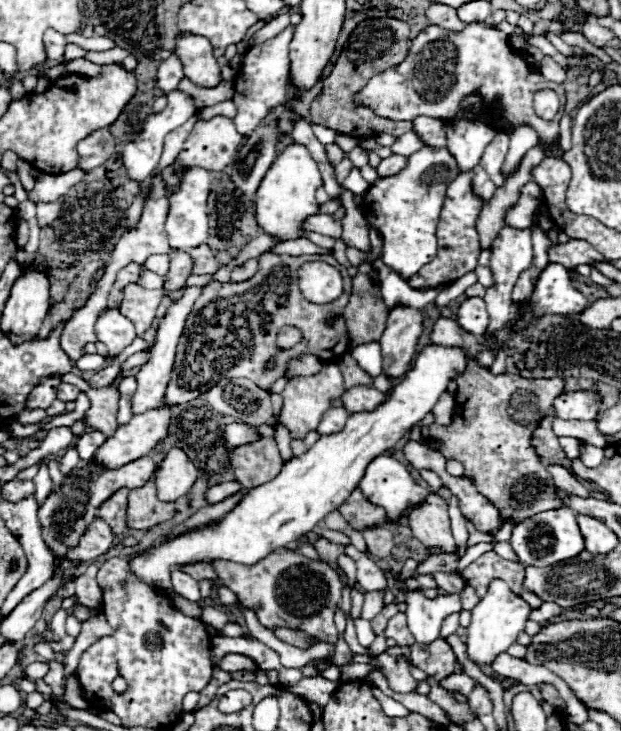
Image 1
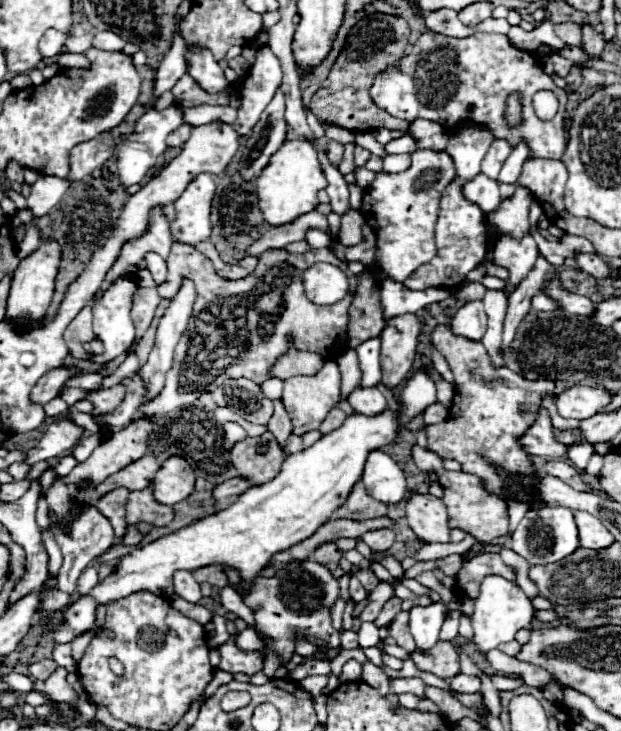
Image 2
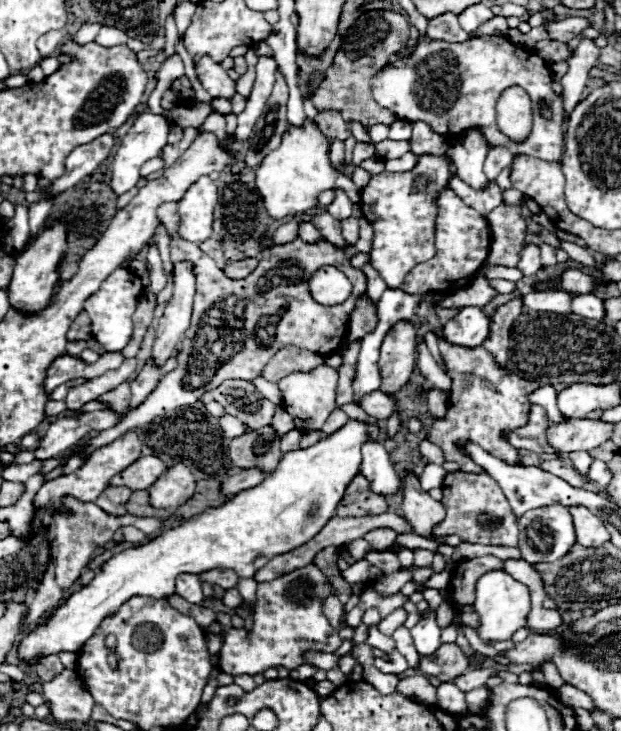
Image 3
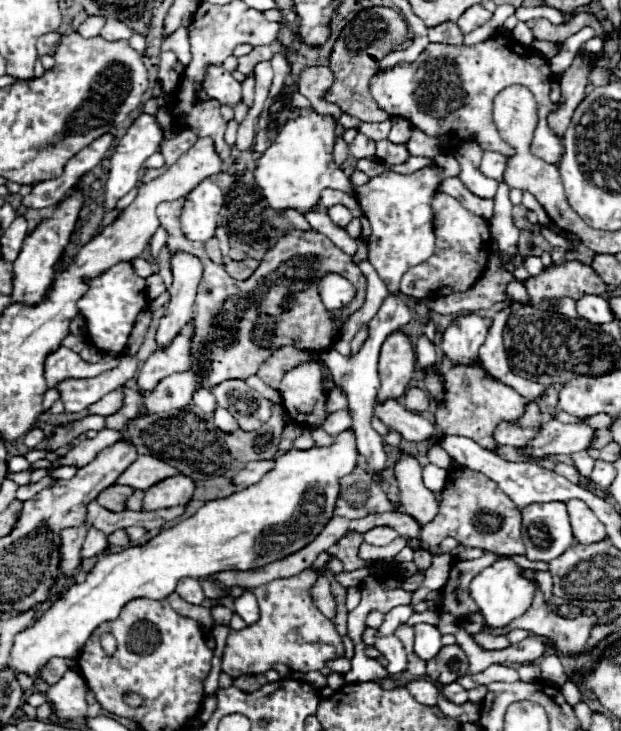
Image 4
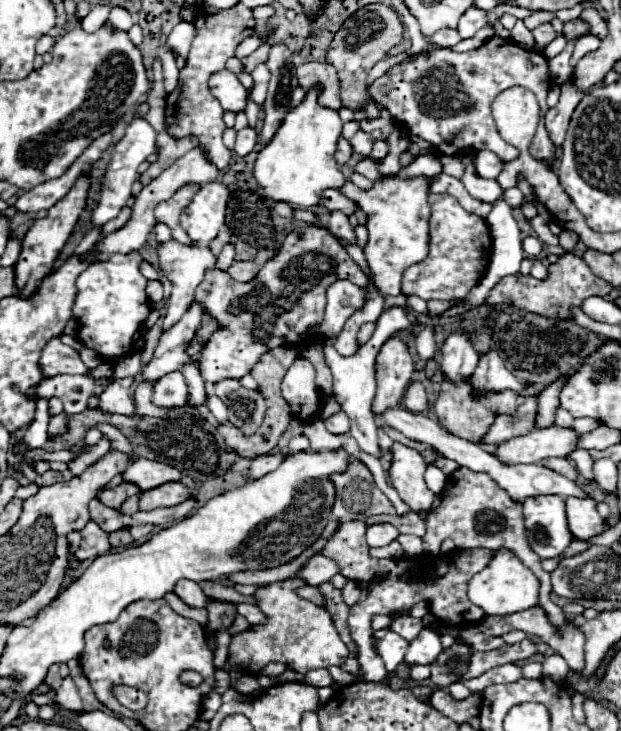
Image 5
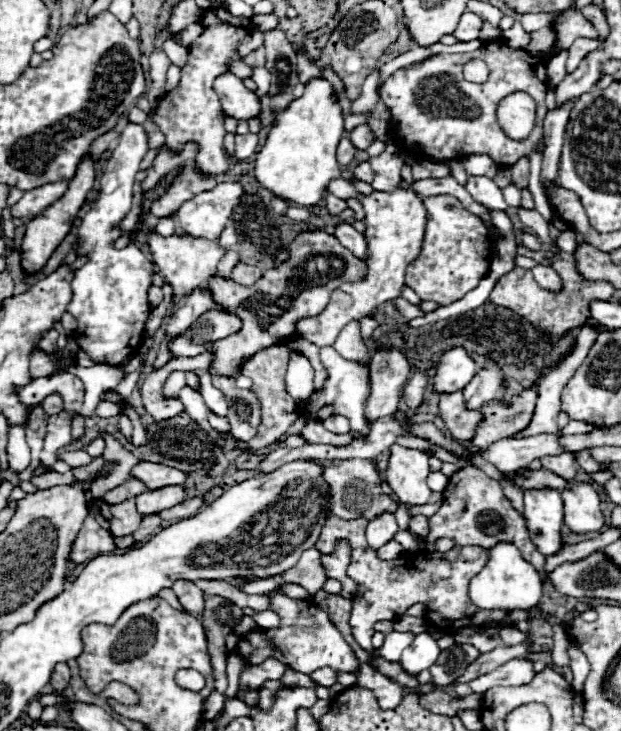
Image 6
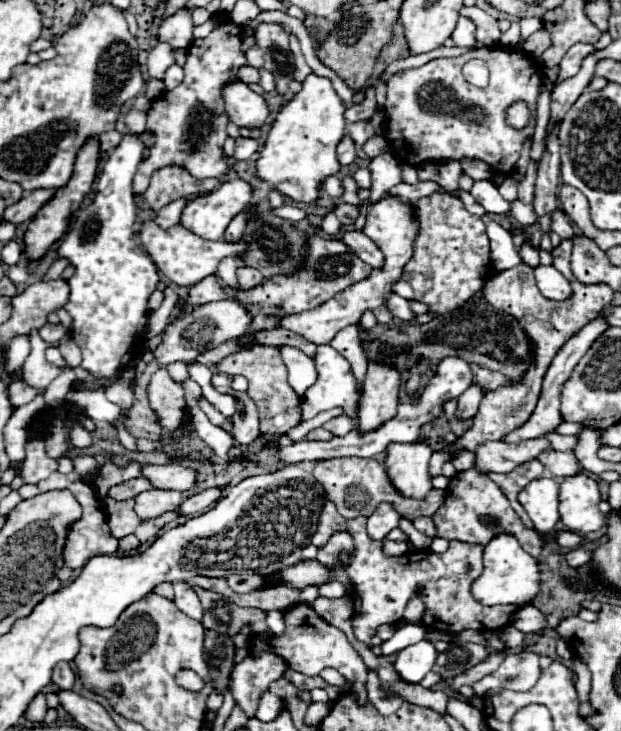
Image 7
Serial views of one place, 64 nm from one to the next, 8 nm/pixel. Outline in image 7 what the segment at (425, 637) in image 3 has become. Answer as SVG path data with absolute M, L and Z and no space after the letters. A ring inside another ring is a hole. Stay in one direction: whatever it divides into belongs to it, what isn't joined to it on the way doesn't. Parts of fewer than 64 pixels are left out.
M420 640L420 642L404 648L398 654L394 668L402 680L406 680L410 684L418 684L432 670L436 656L438 656L438 650L434 648L434 644L428 640Z

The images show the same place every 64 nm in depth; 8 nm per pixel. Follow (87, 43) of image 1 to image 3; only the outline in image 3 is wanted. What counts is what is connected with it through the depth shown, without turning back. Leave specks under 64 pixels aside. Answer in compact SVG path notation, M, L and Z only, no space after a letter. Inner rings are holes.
M102 26L100 34L96 36L96 42L102 44L102 46L106 46L106 48L118 46L118 44L126 44L126 40L128 40L126 32L122 32L122 30L114 28L114 26L112 28L110 26Z

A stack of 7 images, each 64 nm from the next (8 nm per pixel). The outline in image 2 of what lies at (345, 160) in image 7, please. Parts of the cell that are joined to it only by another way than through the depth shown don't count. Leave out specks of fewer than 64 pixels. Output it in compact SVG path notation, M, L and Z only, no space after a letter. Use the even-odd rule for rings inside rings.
M330 140L330 142L326 144L326 154L328 154L328 160L332 162L332 166L338 166L338 164L340 164L340 158L342 158L342 154L344 154L344 144Z

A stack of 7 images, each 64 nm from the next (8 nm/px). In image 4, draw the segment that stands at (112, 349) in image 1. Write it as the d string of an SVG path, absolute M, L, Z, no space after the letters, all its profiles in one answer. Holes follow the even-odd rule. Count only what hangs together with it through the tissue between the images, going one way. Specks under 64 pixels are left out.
M118 262L118 266L108 268L106 274L86 280L88 290L86 290L84 298L80 298L78 310L86 320L84 338L90 346L94 346L102 352L114 352L114 354L122 354L126 350L128 338L136 324L136 316L148 306L144 282L146 280L134 272L132 262Z

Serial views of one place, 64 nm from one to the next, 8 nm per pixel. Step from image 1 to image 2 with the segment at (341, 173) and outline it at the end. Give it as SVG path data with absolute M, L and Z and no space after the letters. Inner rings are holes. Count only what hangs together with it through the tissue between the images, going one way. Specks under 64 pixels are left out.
M348 142L348 144L346 144L346 148L344 148L344 158L342 158L340 166L338 166L338 170L340 170L342 174L350 174L352 170L356 170L354 160L352 160L352 152L354 152L354 148L356 148L356 144L354 144L354 142Z

